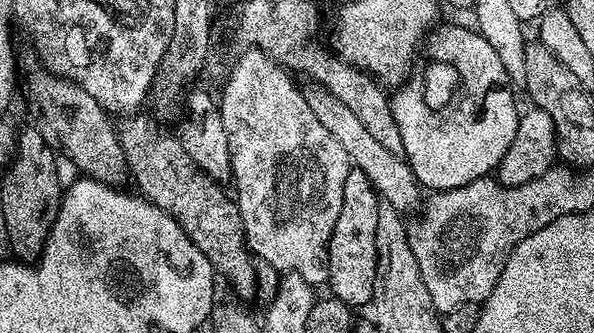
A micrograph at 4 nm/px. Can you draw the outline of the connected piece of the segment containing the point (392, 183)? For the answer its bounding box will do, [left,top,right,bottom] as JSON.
[303,83,422,215]

